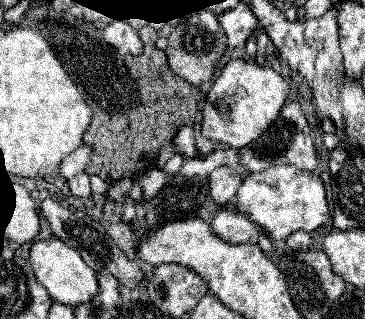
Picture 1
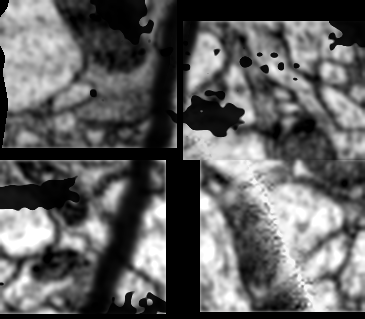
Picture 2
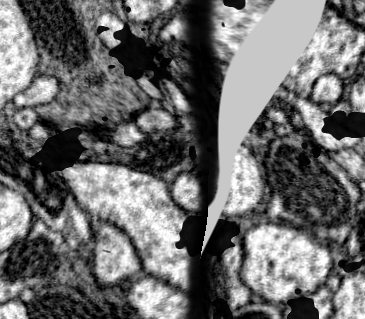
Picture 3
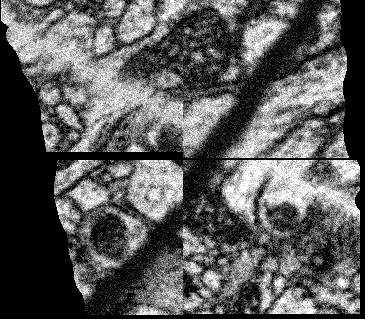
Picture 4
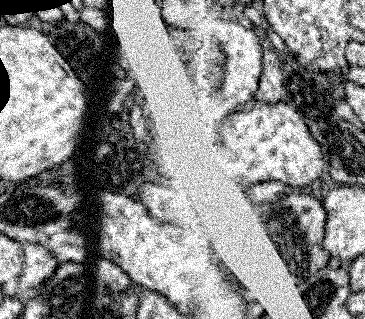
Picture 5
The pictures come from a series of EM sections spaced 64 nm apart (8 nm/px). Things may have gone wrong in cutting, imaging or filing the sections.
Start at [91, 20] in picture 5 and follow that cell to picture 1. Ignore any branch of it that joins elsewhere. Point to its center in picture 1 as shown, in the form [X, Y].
[126, 40]

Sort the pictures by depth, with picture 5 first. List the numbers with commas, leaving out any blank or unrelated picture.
5, 3, 2, 1, 4

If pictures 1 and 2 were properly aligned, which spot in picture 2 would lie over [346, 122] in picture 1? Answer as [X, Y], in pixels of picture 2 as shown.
[295, 93]

